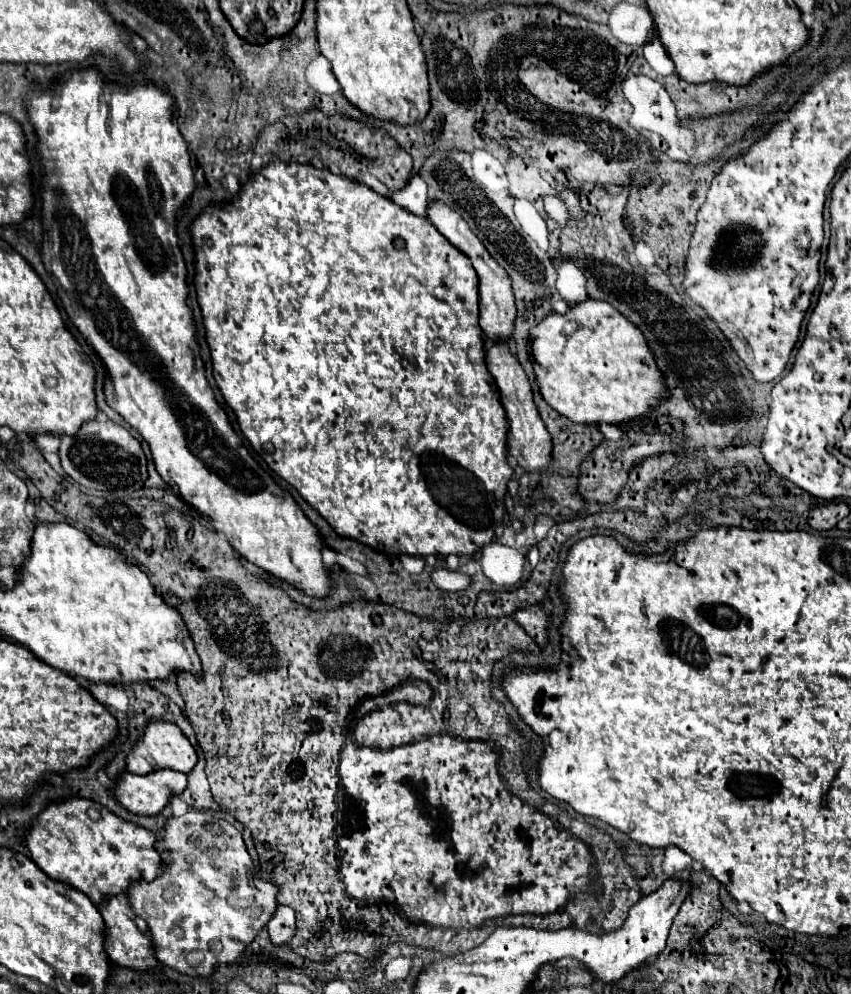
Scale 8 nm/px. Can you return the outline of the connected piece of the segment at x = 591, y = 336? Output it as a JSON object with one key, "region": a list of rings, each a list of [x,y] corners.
{"region":[[[586,300],[586,302],[580,302],[580,304],[574,304],[570,306],[570,310],[566,314],[548,314],[542,322],[538,322],[538,326],[534,326],[534,330],[530,330],[530,344],[532,344],[532,360],[538,364],[534,366],[534,374],[536,374],[536,384],[538,384],[538,390],[542,394],[542,398],[548,402],[550,408],[554,408],[556,412],[560,412],[562,416],[570,418],[572,422],[578,422],[578,424],[598,424],[598,422],[608,422],[608,424],[620,424],[624,420],[632,420],[632,418],[638,418],[638,416],[644,416],[648,410],[652,410],[654,406],[662,404],[664,398],[668,396],[668,386],[664,382],[664,376],[662,372],[658,370],[646,342],[644,342],[644,336],[642,332],[630,324],[618,310],[614,310],[608,302],[602,302],[602,300]]]}

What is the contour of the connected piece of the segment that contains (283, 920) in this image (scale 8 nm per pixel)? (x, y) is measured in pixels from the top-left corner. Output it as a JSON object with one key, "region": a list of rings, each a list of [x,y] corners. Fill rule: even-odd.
{"region":[[[278,906],[278,910],[274,912],[274,918],[270,918],[268,922],[268,932],[270,932],[270,940],[272,944],[280,946],[292,940],[294,936],[294,910],[290,906]]]}

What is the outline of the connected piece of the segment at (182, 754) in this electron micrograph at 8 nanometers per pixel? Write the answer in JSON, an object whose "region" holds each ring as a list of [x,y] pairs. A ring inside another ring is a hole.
{"region":[[[150,720],[144,726],[144,734],[136,740],[130,754],[126,756],[126,770],[134,774],[148,774],[154,768],[170,768],[188,774],[196,766],[196,762],[198,762],[196,750],[188,742],[188,738],[184,738],[182,730],[176,724],[166,720]]]}

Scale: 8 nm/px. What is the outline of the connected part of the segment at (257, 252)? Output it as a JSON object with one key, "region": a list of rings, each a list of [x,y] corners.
{"region":[[[278,158],[270,160],[266,166],[262,166],[258,172],[250,174],[248,182],[244,182],[240,186],[240,192],[224,204],[210,204],[202,210],[202,214],[190,224],[190,234],[192,234],[192,244],[194,244],[194,286],[198,292],[198,304],[202,310],[202,320],[204,320],[204,328],[206,328],[206,342],[210,346],[210,356],[214,362],[214,380],[226,400],[226,404],[234,410],[240,430],[244,432],[244,436],[248,438],[248,442],[252,444],[252,448],[266,460],[266,464],[280,476],[284,478],[288,484],[292,484],[300,496],[320,512],[320,516],[340,534],[340,536],[348,536],[354,538],[366,546],[370,546],[372,550],[380,550],[384,554],[414,554],[414,556],[428,556],[428,554],[440,554],[440,556],[448,556],[448,554],[456,554],[456,556],[474,556],[476,552],[480,552],[484,548],[484,544],[492,542],[496,536],[496,526],[504,520],[504,494],[506,494],[506,484],[512,478],[512,468],[506,462],[506,432],[508,432],[508,422],[506,422],[506,412],[502,410],[500,404],[500,394],[496,388],[494,378],[490,376],[486,362],[484,362],[484,340],[482,340],[482,330],[478,326],[478,276],[474,272],[474,268],[470,266],[470,260],[454,246],[450,246],[450,242],[446,242],[446,238],[442,238],[442,234],[438,234],[438,230],[428,222],[428,218],[424,216],[416,216],[408,210],[404,210],[402,206],[394,204],[390,198],[370,190],[368,186],[350,180],[342,174],[332,174],[330,170],[318,170],[310,164],[298,164],[298,162],[282,162]]]}

